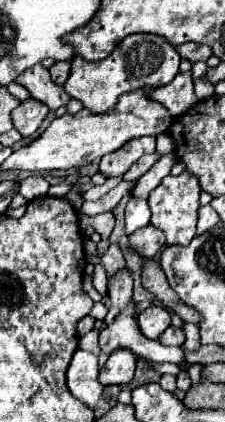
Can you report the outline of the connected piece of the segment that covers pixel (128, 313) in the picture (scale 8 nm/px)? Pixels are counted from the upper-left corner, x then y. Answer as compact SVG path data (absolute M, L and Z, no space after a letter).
M131 300L109 324L101 336L99 336L99 346L105 354L111 354L117 348L129 348L139 356L145 356L155 362L173 362L179 364L183 358L181 348L167 348L157 340L149 340L141 334L137 322L135 322L135 302Z

